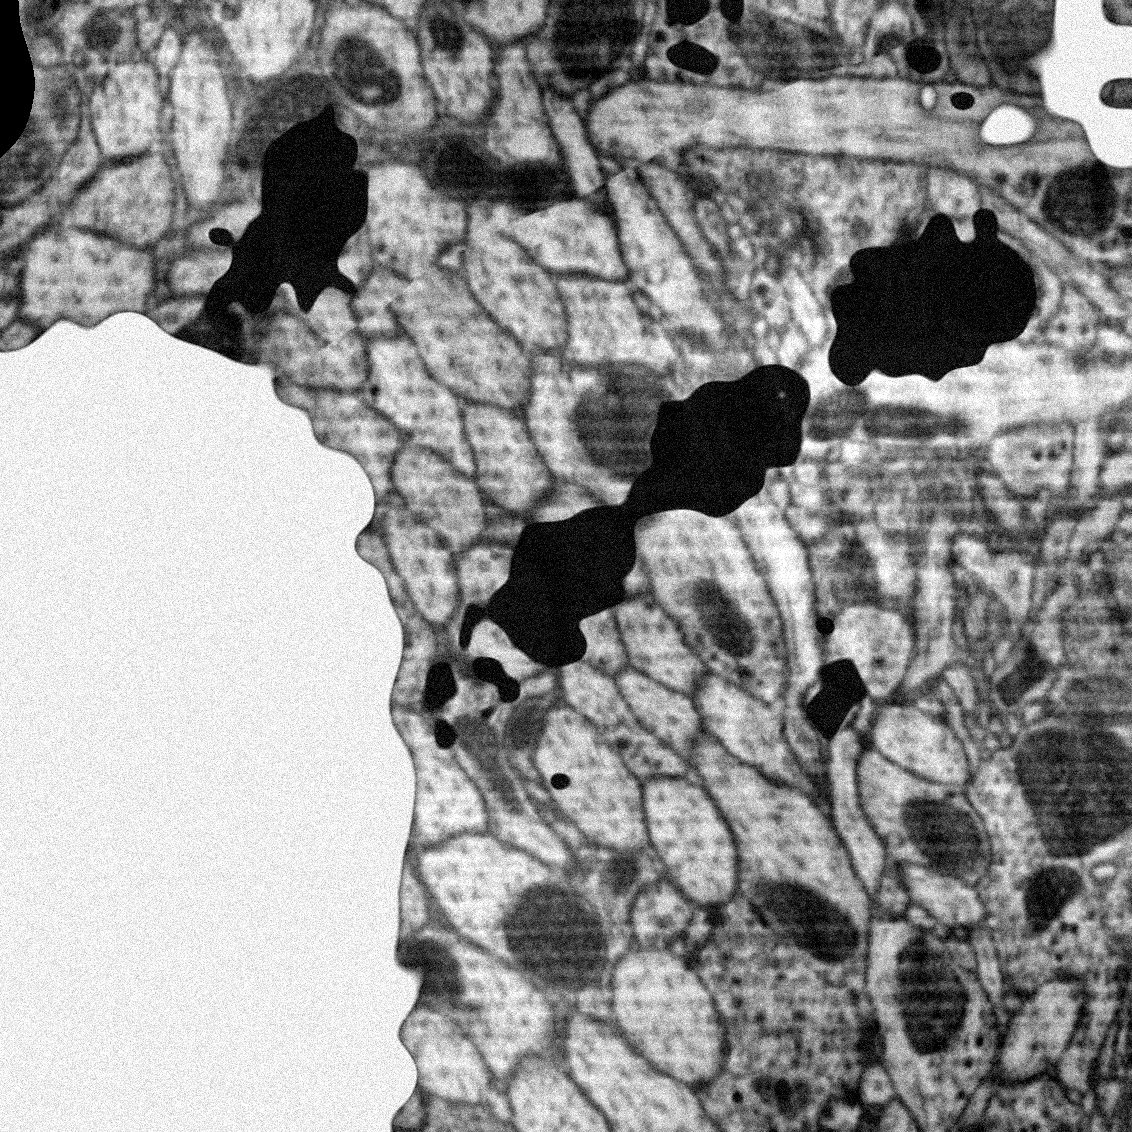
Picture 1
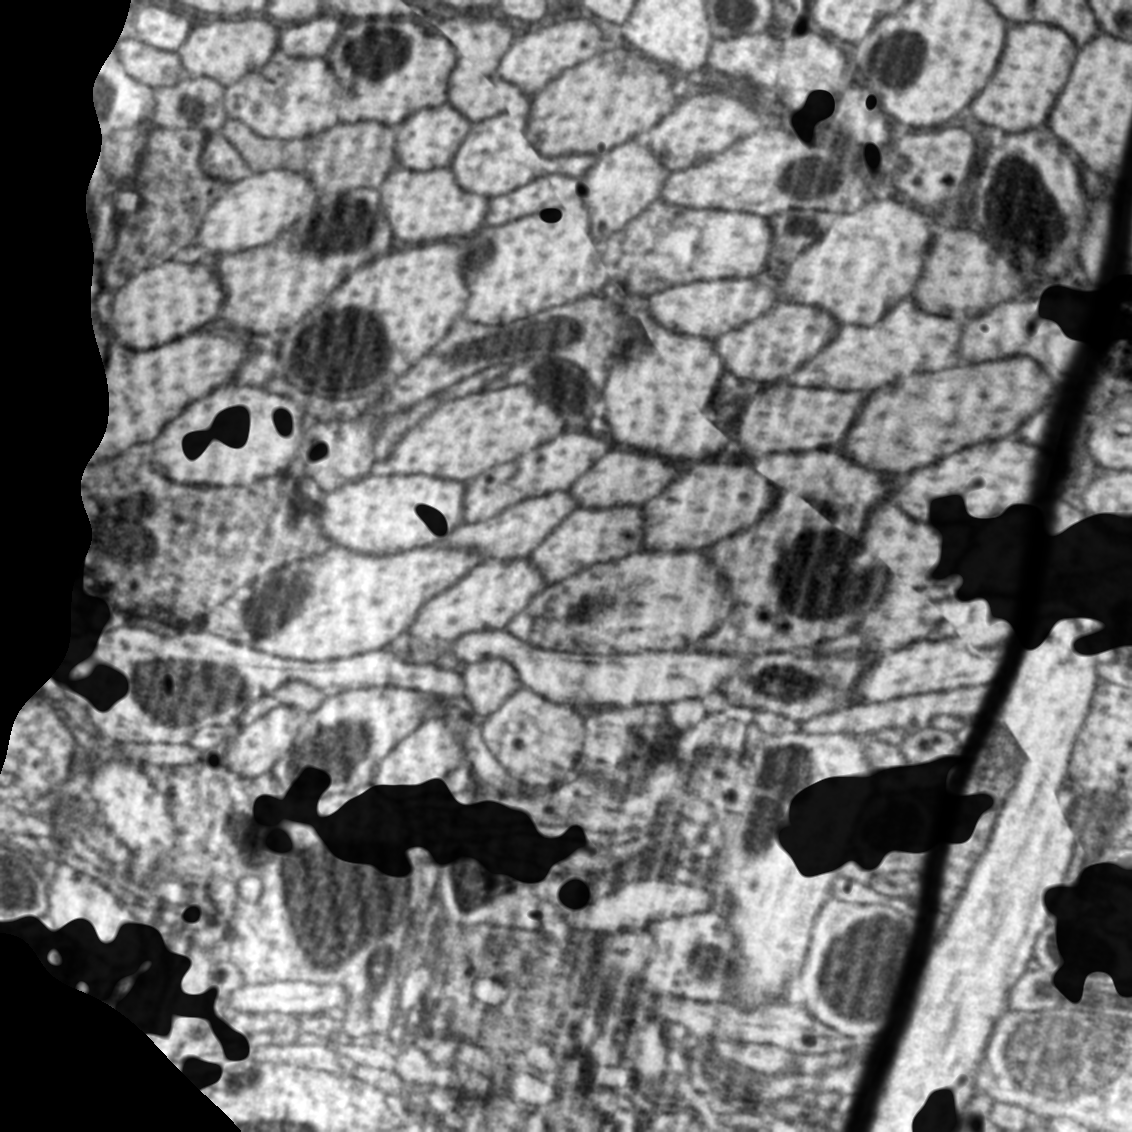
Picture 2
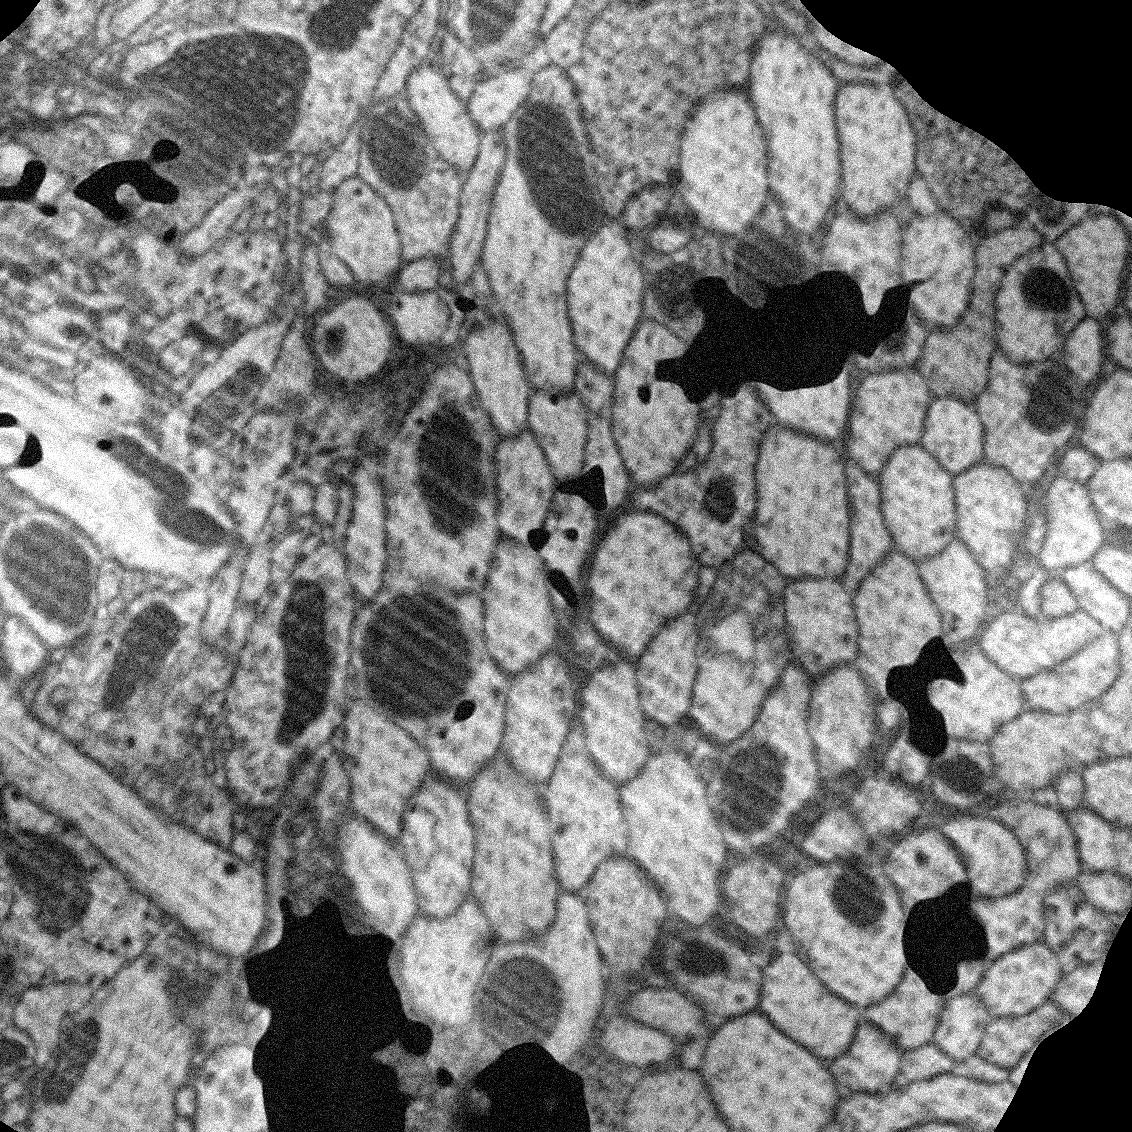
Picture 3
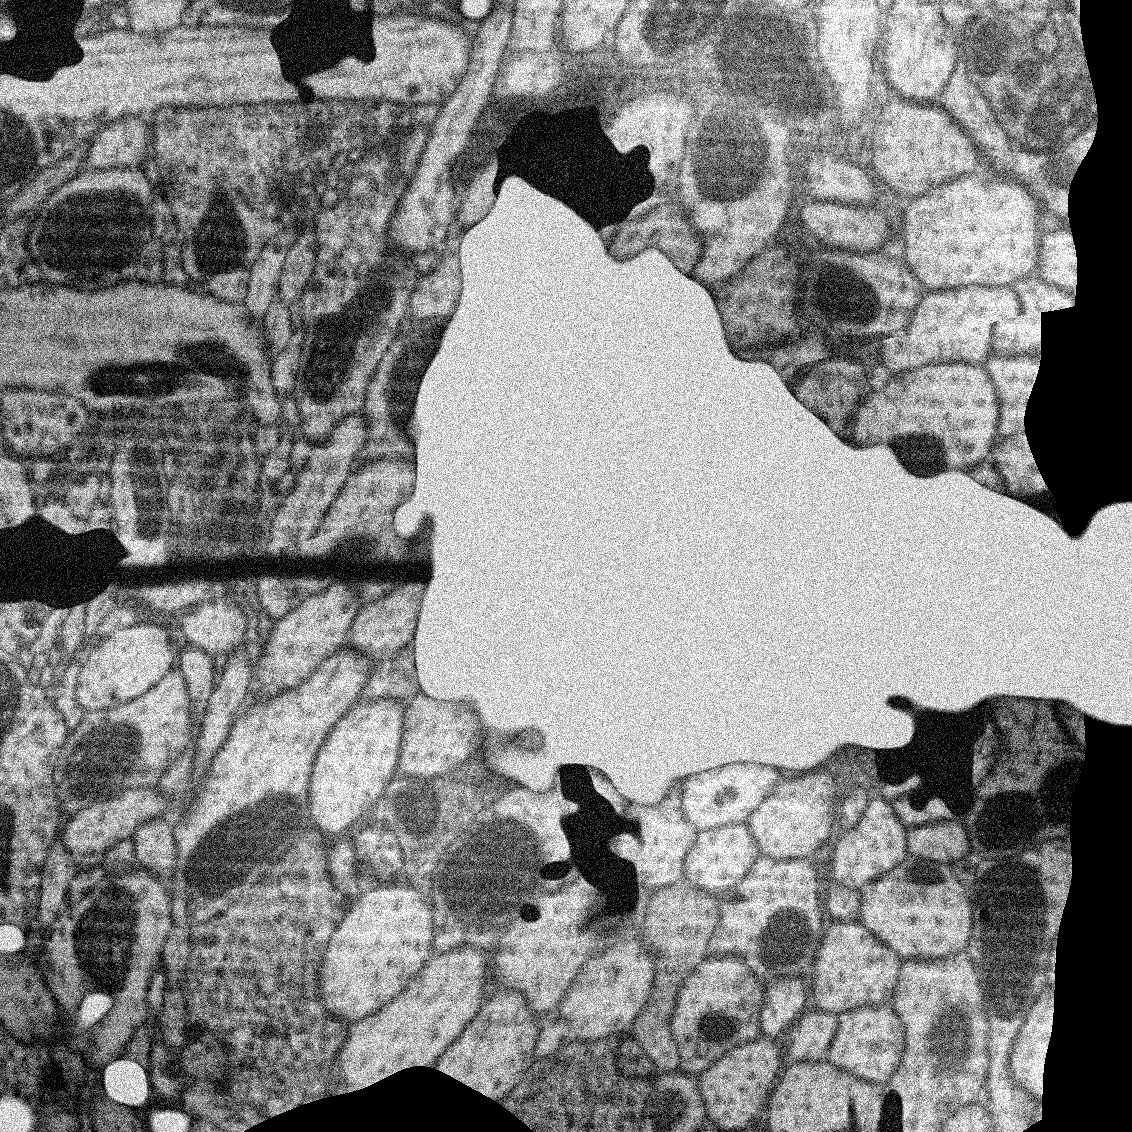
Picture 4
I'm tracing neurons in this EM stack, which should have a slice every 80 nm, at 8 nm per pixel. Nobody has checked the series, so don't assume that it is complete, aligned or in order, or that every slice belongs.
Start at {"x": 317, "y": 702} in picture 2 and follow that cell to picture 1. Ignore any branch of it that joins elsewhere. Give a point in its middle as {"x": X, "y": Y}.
{"x": 893, "y": 897}

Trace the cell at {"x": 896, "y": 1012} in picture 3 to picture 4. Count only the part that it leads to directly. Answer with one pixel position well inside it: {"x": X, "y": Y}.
{"x": 1024, "y": 386}

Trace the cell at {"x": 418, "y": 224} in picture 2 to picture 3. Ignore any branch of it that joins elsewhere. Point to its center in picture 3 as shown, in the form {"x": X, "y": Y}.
{"x": 888, "y": 412}

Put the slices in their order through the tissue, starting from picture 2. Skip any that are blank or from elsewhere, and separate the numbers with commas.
2, 1, 4, 3

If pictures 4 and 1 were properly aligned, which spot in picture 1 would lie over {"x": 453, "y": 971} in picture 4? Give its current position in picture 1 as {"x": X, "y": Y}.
{"x": 583, "y": 1028}

